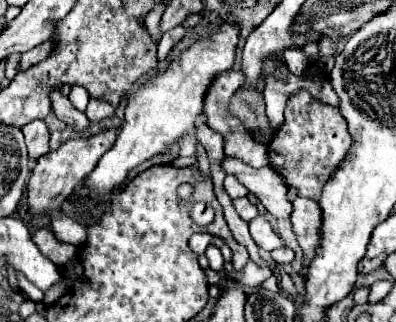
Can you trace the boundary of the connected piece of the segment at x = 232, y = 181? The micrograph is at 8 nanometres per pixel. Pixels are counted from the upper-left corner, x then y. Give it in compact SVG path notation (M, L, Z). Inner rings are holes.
M226 175L226 179L224 179L224 189L226 189L226 193L228 193L232 199L236 199L236 197L246 197L246 195L248 195L248 191L244 189L244 185L240 185L240 181L238 181L236 177L232 177L232 175Z

